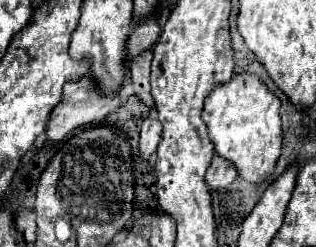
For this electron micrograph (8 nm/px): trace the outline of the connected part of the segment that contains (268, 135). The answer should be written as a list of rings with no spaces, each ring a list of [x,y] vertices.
[[[236,73],[228,83],[216,85],[204,103],[202,119],[208,127],[210,139],[216,153],[232,161],[240,173],[250,183],[264,181],[276,165],[282,147],[280,129],[280,99],[270,93],[264,81],[254,73]]]

